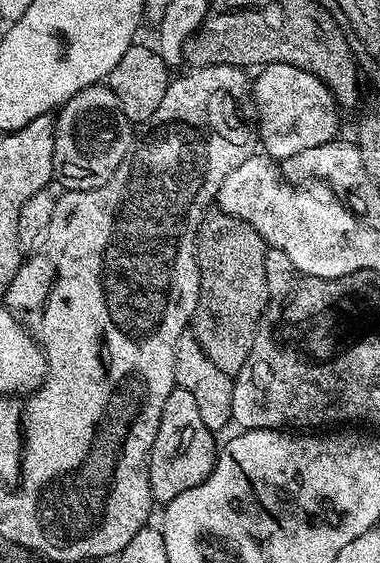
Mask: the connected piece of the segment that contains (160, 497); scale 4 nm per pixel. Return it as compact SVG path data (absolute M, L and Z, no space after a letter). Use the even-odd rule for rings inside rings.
M174 386L172 393L168 393L168 401L164 401L164 413L162 414L162 427L156 429L156 441L152 441L150 450L150 460L148 461L148 481L152 485L152 497L155 504L165 505L171 503L184 489L199 487L203 481L209 477L214 468L215 461L218 460L219 444L216 442L215 432L200 421L200 409L196 409L196 401L192 401L192 393L188 389Z

